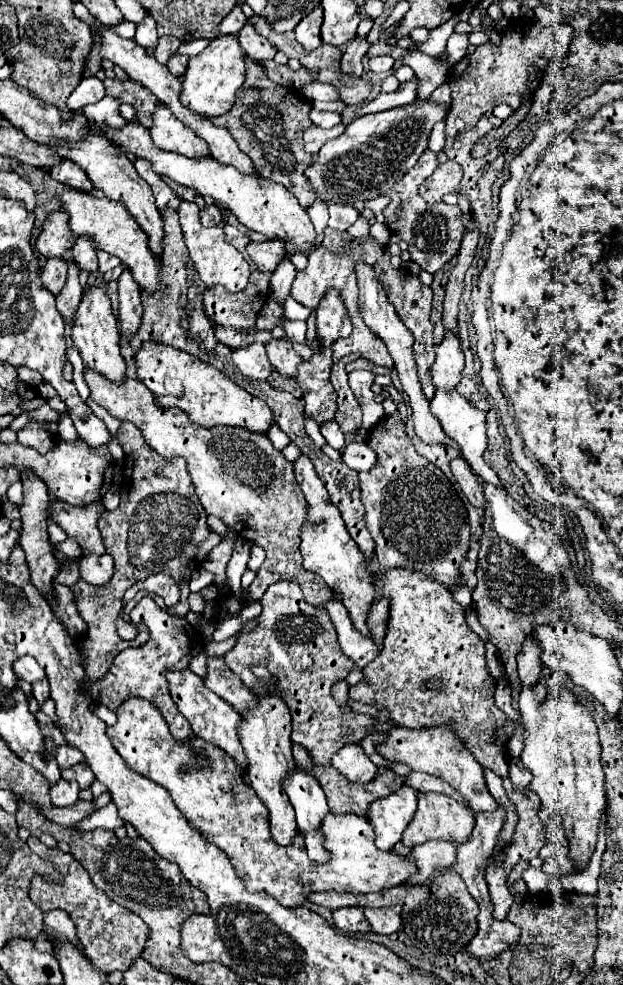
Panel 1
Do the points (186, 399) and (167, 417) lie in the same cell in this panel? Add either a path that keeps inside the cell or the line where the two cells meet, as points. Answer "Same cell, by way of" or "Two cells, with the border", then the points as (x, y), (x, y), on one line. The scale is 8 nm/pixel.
Two cells, with the border (138, 379), (153, 393), (158, 405), (180, 408), (183, 412), (186, 412), (186, 415), (193, 424), (203, 428), (214, 428), (217, 426), (233, 428)

